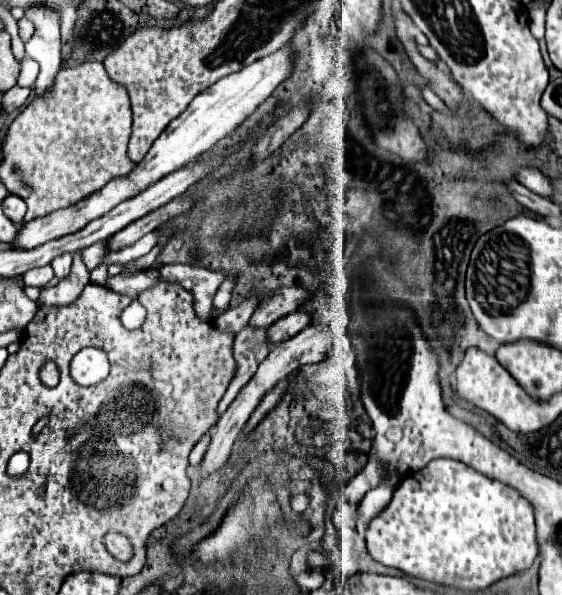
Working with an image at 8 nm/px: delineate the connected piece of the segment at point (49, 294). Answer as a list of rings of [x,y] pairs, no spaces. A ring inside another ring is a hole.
[[[80,252],[74,254],[74,264],[72,264],[72,272],[66,280],[58,282],[56,286],[50,286],[50,288],[44,288],[40,292],[40,298],[38,298],[38,306],[68,306],[72,302],[78,300],[78,296],[82,294],[84,286],[90,282],[88,278],[88,268],[84,266],[84,262],[80,260],[78,256]]]

